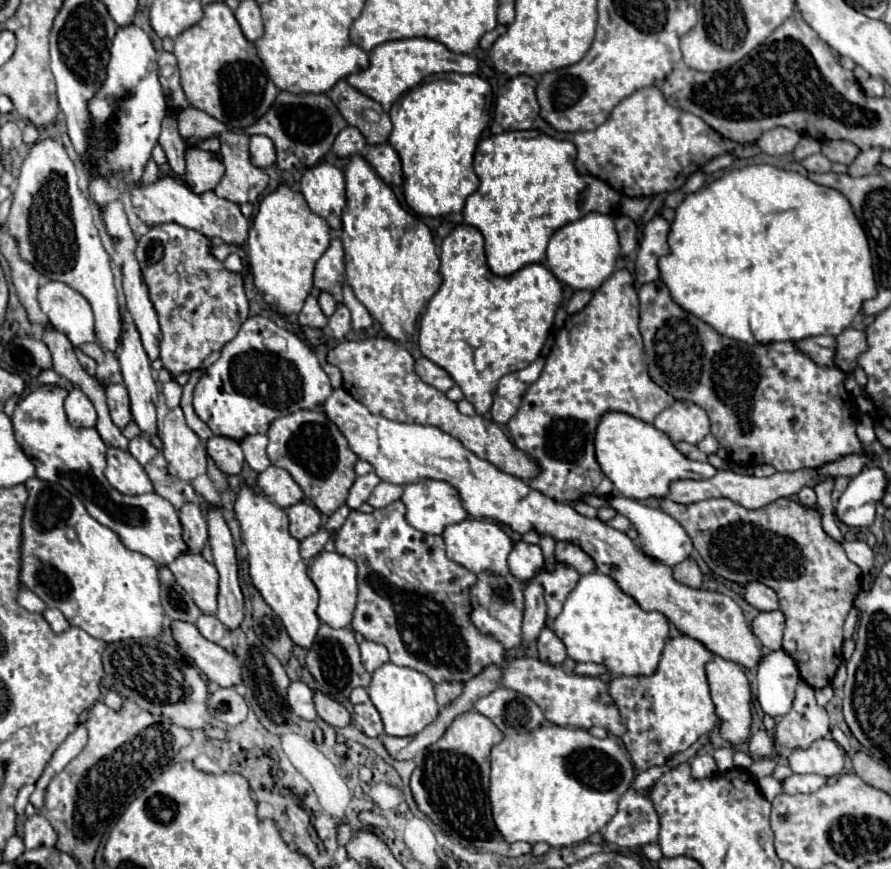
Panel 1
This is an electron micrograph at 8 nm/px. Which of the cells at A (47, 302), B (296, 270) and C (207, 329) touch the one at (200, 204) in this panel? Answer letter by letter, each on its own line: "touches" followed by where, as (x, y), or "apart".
A: apart
B: touches (247, 233)
C: touches (184, 227)

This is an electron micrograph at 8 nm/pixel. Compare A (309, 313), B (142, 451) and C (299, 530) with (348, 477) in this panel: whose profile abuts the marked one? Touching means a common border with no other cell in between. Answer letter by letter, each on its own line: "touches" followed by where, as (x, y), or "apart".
A: apart
B: apart
C: touches (314, 506)

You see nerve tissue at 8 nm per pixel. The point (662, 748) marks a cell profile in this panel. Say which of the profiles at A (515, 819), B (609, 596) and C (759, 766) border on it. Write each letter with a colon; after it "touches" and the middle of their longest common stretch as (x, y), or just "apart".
A: touches (628, 753)
B: touches (644, 674)
C: apart

